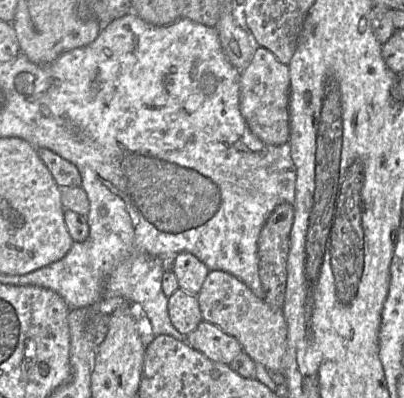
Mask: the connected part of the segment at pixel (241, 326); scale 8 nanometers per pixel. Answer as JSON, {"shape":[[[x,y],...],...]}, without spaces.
{"shape":[[[214,270],[207,275],[200,292],[197,295],[203,320],[218,326],[227,334],[235,337],[255,363],[261,363],[269,371],[285,372],[285,356],[287,353],[288,327],[282,309],[277,309],[265,300],[258,298],[250,288],[232,274]]]}

